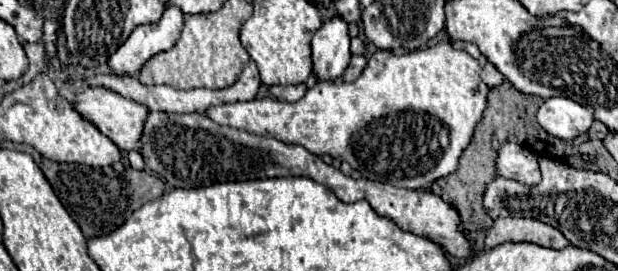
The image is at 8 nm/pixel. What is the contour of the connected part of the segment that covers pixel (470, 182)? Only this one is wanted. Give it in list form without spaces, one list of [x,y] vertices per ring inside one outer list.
[[[503,81],[501,85],[497,85],[489,91],[487,111],[483,113],[483,119],[479,121],[479,127],[475,129],[475,135],[473,135],[469,147],[463,151],[463,155],[459,159],[459,169],[447,177],[437,179],[431,187],[435,193],[439,193],[443,197],[443,201],[451,203],[459,211],[463,231],[469,233],[469,231],[477,231],[477,229],[489,229],[493,225],[493,219],[483,209],[483,193],[485,193],[487,183],[491,183],[497,177],[495,159],[497,159],[497,151],[501,149],[499,147],[501,143],[517,139],[517,143],[527,145],[527,147],[529,145],[533,145],[533,147],[555,147],[557,161],[565,161],[567,151],[569,151],[567,143],[545,133],[535,119],[535,113],[537,113],[541,103],[543,103],[541,97],[521,93],[509,81]]]

